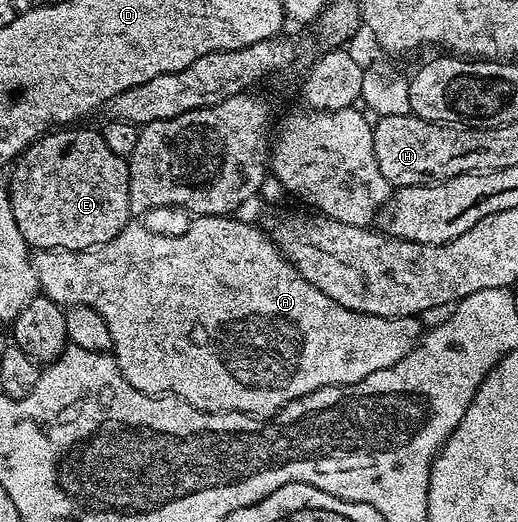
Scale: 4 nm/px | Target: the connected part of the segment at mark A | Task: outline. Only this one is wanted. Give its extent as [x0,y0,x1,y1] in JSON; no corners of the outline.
[33,215,425,418]

